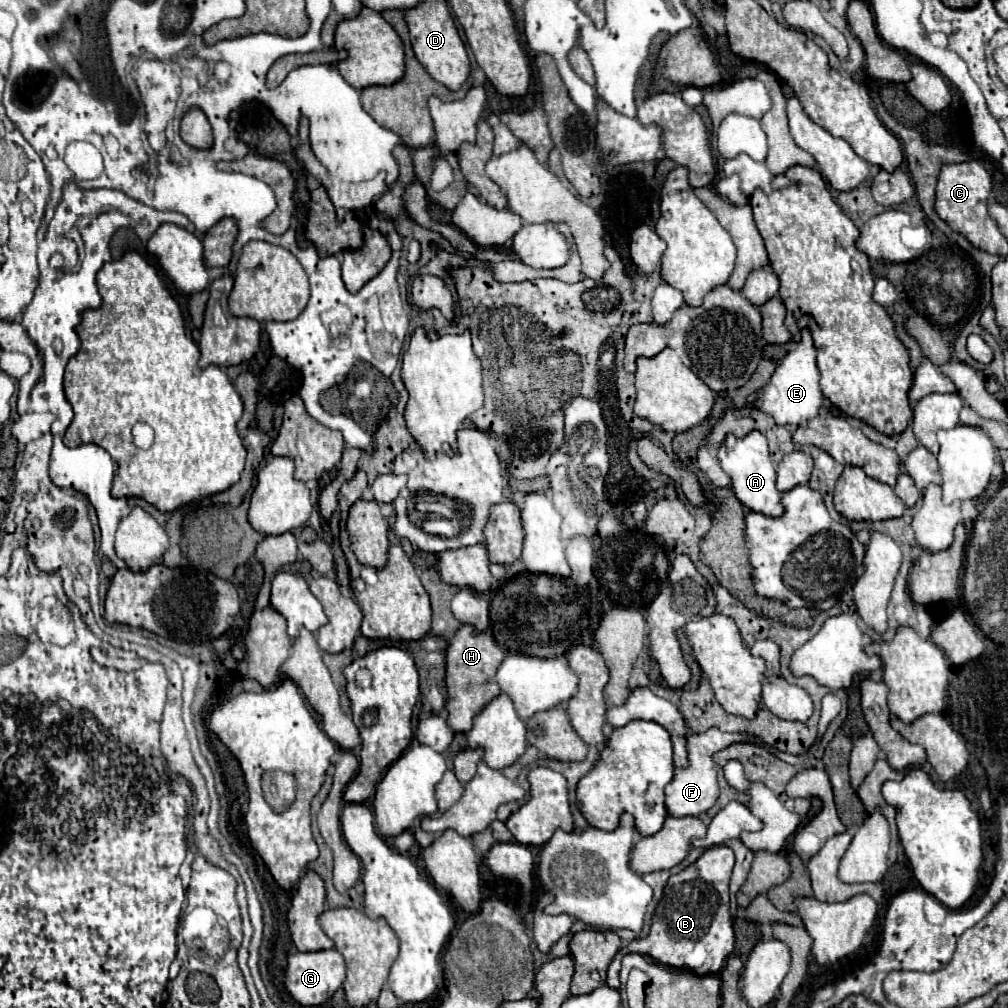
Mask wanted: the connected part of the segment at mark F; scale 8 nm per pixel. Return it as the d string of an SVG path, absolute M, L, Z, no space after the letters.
M710 728L704 734L690 734L688 736L688 768L676 770L674 780L666 786L666 808L670 816L682 818L682 816L700 816L708 812L716 800L718 800L718 782L716 782L716 762L714 754L718 750L728 748L736 742L748 742L746 734L724 734L718 728Z

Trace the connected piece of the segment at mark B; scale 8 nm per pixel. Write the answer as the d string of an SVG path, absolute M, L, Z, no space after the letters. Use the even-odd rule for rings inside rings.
M716 846L706 850L694 864L684 868L680 874L670 876L664 896L658 902L654 916L652 916L652 928L646 938L632 940L624 948L620 948L608 968L606 984L610 988L620 986L620 962L626 954L636 952L636 954L646 954L654 958L660 964L672 966L672 968L682 968L684 958L692 948L702 942L708 956L702 966L698 966L694 972L696 974L718 974L724 968L726 958L734 950L734 928L732 928L732 918L730 918L730 894L728 894L728 882L734 866L734 854L732 848L728 846Z

